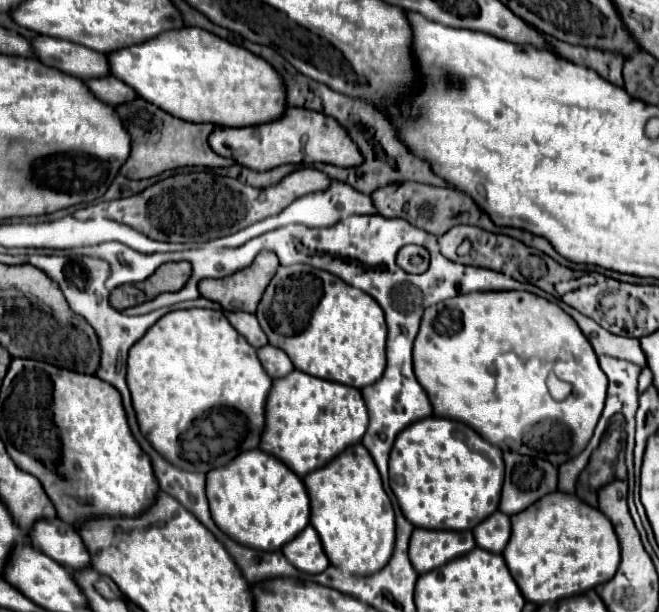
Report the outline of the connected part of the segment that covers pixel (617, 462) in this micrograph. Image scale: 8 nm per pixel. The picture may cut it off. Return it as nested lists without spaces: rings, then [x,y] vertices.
[[[615,414],[609,420],[609,428],[605,430],[605,436],[601,438],[601,444],[593,452],[585,472],[581,472],[577,480],[577,496],[591,506],[597,506],[597,490],[601,490],[605,484],[613,480],[625,480],[627,468],[625,468],[625,418],[621,414]]]

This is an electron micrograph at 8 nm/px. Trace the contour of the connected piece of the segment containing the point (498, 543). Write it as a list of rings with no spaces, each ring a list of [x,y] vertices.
[[[495,512],[493,516],[485,518],[477,528],[473,528],[473,536],[477,540],[477,546],[495,554],[501,554],[505,544],[511,536],[511,520],[503,512]]]

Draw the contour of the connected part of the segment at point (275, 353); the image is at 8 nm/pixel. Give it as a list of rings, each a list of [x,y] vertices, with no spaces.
[[[271,344],[259,348],[257,354],[259,354],[259,360],[261,360],[263,368],[267,370],[267,374],[271,378],[283,378],[283,376],[287,376],[289,372],[295,370],[291,358],[283,350],[279,350],[279,348],[271,346]]]

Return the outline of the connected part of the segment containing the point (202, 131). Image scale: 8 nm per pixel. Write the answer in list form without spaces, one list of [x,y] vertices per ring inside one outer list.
[[[135,98],[133,102],[115,106],[115,114],[123,122],[125,130],[131,134],[131,154],[119,170],[119,174],[123,174],[131,180],[151,178],[165,170],[181,168],[181,166],[213,166],[213,168],[217,168],[217,166],[233,164],[233,160],[221,158],[211,152],[211,148],[207,144],[207,136],[213,130],[213,124],[193,124],[193,122],[173,118],[171,114],[145,102],[143,98]]]

